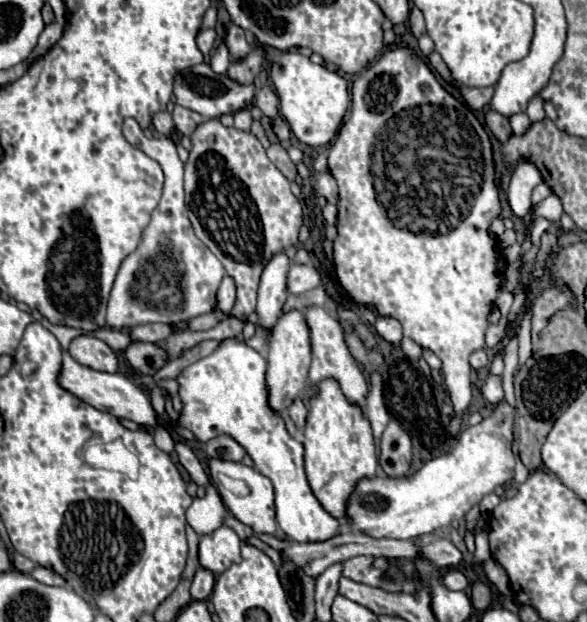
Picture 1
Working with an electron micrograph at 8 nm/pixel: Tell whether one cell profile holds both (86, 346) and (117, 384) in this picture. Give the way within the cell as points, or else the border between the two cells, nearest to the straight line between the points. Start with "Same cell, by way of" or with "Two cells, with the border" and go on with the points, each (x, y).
Two cells, with the border (68, 351), (78, 363), (91, 367), (96, 371), (117, 373), (121, 370)

